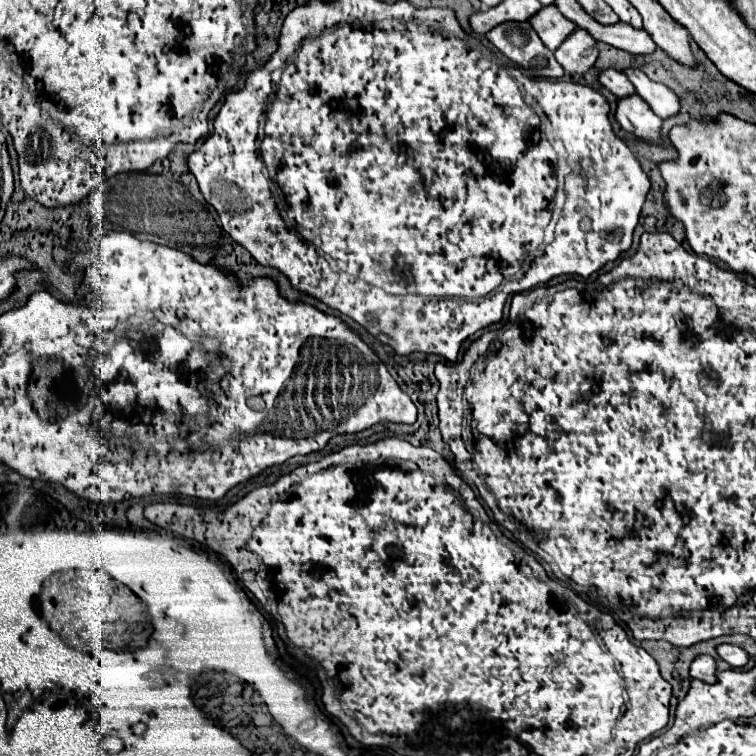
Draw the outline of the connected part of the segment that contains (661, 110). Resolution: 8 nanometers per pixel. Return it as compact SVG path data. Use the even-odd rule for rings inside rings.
M627 68L625 70L627 78L633 82L637 94L651 106L651 110L667 120L671 116L677 116L679 110L681 110L681 104L679 104L679 98L675 96L675 92L671 92L665 84L657 84L653 80L649 80L641 70L637 68Z

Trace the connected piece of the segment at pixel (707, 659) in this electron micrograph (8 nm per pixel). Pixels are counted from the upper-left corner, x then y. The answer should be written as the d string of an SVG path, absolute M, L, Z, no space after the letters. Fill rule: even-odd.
M697 656L697 660L693 660L693 664L691 664L691 678L713 684L713 682L717 682L715 670L717 670L717 662L713 656Z

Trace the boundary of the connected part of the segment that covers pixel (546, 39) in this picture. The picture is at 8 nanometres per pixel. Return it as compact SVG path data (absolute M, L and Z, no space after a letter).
M557 6L541 8L535 16L531 16L529 24L533 26L533 30L539 34L539 38L549 50L557 50L565 42L565 38L573 30L577 30L577 24L573 24L571 20L565 20L565 16L557 12Z

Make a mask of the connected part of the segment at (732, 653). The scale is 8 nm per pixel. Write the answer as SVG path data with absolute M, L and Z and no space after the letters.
M721 644L721 646L717 648L717 652L719 652L719 656L721 656L725 662L729 662L733 668L743 668L743 666L749 662L749 654L747 654L743 648L733 646L733 644Z

